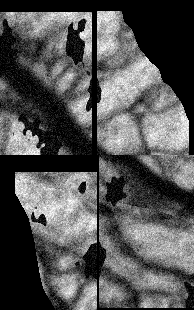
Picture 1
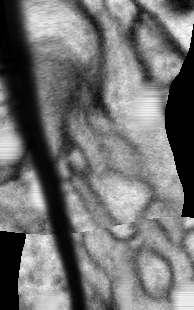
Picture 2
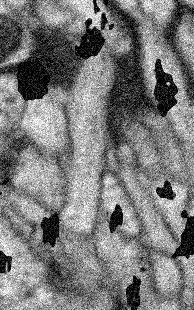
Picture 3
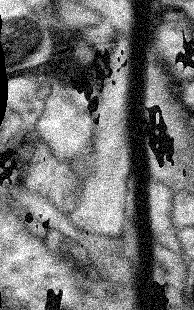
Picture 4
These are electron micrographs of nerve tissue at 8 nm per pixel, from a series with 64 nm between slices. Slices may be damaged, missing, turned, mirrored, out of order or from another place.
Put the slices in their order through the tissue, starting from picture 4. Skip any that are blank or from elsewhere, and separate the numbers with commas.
4, 3, 2, 1

